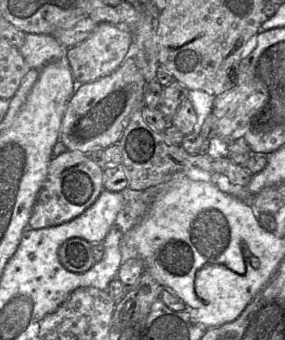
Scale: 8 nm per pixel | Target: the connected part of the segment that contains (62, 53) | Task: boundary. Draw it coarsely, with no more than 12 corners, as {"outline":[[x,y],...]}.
{"outline":[[26,33],[19,52],[30,68],[65,61],[52,35]]}

